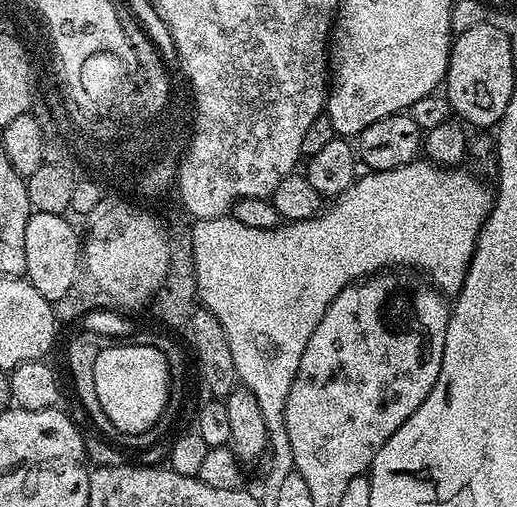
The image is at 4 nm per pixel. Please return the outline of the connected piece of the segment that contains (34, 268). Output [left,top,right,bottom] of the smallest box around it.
[25,212,81,302]

